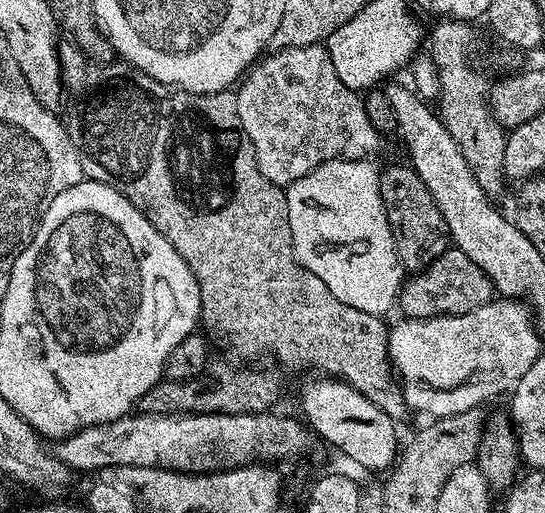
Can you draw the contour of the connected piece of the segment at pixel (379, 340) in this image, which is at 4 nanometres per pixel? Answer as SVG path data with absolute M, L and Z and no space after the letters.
M71 41L61 42L58 50L60 52L60 82L63 94L66 96L66 103L68 99L66 126L68 135L74 141L80 154L85 176L93 183L105 183L118 193L122 193L144 213L154 225L154 229L158 229L158 233L162 233L162 237L166 237L166 241L170 241L170 245L174 245L174 249L178 249L182 261L186 261L190 273L194 273L194 277L198 281L200 323L202 327L205 327L203 330L205 332L213 331L214 334L221 335L244 358L241 360L256 361L259 360L256 359L259 355L264 355L269 351L277 359L275 362L285 372L287 372L286 370L308 371L311 367L317 367L320 370L317 372L323 373L325 376L343 379L355 391L378 404L387 415L392 416L393 420L400 421L404 411L406 412L406 404L404 392L401 391L399 382L394 378L394 368L388 357L389 324L384 324L385 320L381 316L362 313L362 309L354 309L354 305L346 305L346 301L338 301L338 297L334 297L334 293L330 293L330 289L326 289L326 284L323 281L318 281L318 277L314 277L314 273L310 273L310 269L306 269L297 261L296 255L292 252L288 196L285 188L266 181L266 173L262 173L262 169L258 169L258 157L254 153L254 145L250 141L250 137L246 137L246 129L242 129L242 117L238 117L236 91L229 89L205 95L189 95L188 92L179 89L167 91L163 86L157 84L154 77L142 73L137 67L128 66L123 61L95 63Z

